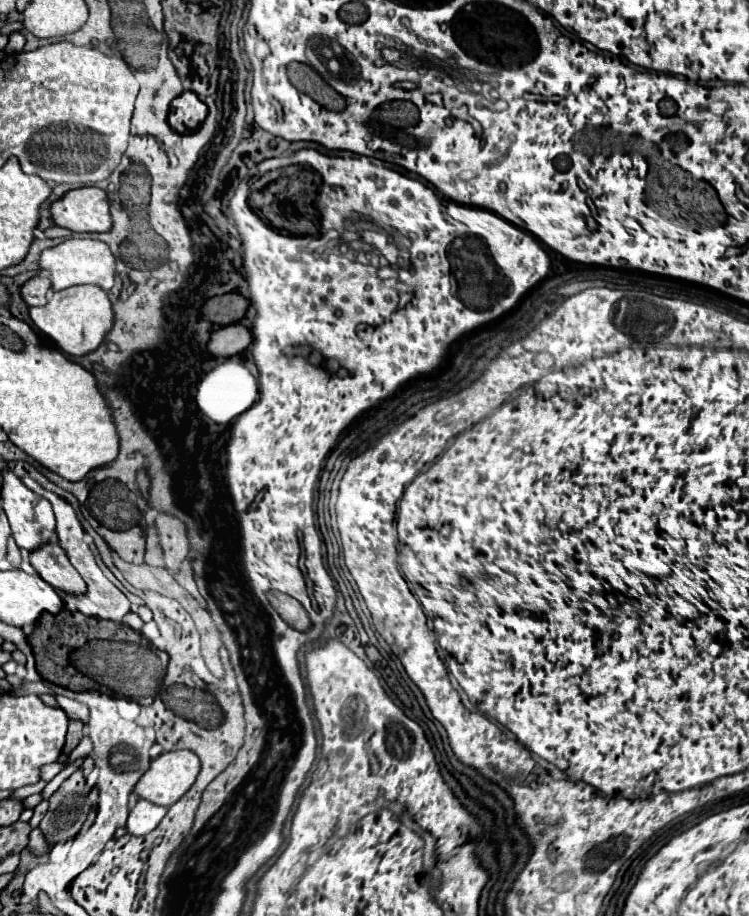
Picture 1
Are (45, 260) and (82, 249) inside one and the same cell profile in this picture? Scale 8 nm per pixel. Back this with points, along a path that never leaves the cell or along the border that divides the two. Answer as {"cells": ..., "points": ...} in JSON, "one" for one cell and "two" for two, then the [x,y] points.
{"cells":"one","points":[[64,259]]}

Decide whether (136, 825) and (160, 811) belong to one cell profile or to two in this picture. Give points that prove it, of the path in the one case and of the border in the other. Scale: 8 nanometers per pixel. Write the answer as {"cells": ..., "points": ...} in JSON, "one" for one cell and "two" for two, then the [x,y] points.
{"cells":"one","points":[[148,822]]}

